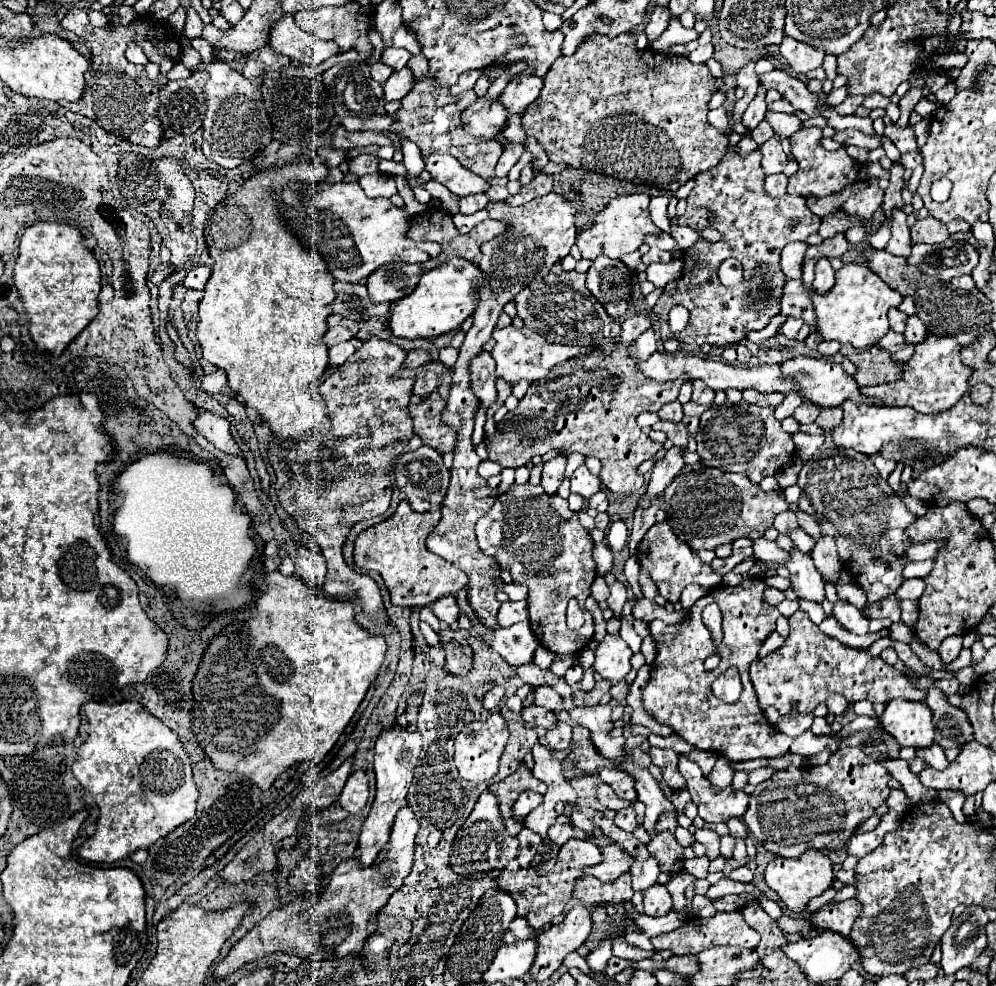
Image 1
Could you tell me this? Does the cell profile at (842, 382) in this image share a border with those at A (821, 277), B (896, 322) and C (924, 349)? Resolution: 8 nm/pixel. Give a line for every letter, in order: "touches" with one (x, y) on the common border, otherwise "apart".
A: apart
B: apart
C: touches (871, 395)

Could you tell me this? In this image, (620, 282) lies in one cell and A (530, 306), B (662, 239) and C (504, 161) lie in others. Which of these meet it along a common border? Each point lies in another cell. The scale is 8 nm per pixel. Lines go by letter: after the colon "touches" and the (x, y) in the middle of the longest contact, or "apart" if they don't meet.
A: touches (598, 301)
B: apart
C: apart

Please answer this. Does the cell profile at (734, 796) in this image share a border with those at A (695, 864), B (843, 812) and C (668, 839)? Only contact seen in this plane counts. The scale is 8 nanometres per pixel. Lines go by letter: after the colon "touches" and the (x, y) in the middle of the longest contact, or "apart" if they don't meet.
A: apart
B: touches (747, 806)
C: apart

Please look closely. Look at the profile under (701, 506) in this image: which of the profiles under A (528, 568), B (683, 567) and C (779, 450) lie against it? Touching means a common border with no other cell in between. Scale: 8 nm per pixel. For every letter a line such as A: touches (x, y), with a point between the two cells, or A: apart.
A: apart
B: touches (679, 538)
C: touches (732, 472)

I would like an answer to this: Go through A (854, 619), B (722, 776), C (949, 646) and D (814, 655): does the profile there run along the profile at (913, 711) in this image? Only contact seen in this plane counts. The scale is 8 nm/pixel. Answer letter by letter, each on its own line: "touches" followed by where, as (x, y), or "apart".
A: apart
B: apart
C: apart
D: touches (905, 699)

